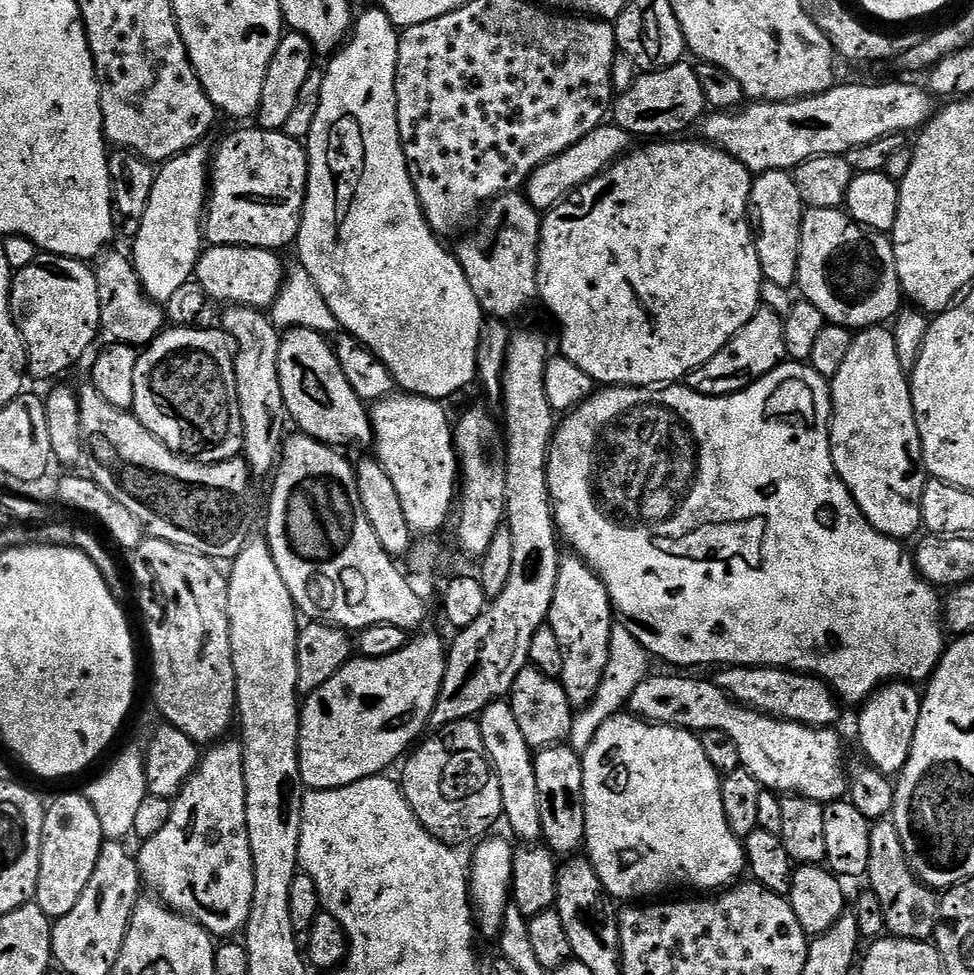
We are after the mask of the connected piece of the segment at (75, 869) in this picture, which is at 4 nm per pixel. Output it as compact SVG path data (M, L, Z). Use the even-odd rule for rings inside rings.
M64 792L53 804L49 803L45 807L34 903L49 920L61 920L63 916L70 914L70 910L74 910L74 906L78 906L78 898L82 898L82 890L86 890L98 866L104 842L102 822L98 822L98 814L94 814L94 806L88 801L87 795Z

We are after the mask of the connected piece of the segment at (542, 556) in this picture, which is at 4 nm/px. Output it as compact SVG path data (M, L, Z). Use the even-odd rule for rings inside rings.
M540 332L511 333L508 353L505 356L503 378L504 420L502 432L508 435L508 452L504 456L506 466L506 527L510 530L510 542L514 546L514 558L510 566L510 578L506 590L489 603L485 614L469 628L455 633L456 641L450 644L444 662L444 677L430 721L433 729L445 728L455 720L479 717L488 704L499 701L511 693L514 682L522 669L529 667L530 641L534 630L548 622L550 606L554 602L554 590L558 582L558 570L562 559L558 543L556 518L552 515L552 495L548 489L548 452L552 449L552 438L558 427L557 417L546 398L544 375L550 359L548 344Z

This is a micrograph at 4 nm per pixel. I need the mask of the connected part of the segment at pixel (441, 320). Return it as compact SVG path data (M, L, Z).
M373 6L369 12L355 17L354 27L339 52L327 61L324 81L320 84L320 101L316 104L316 113L312 116L312 129L308 132L306 147L308 150L308 195L304 197L304 215L300 218L300 234L294 241L294 248L300 251L299 263L314 278L322 298L330 306L337 325L355 340L361 340L378 359L390 370L396 387L409 396L425 396L428 400L448 402L455 392L460 392L471 380L477 379L476 355L480 340L480 331L486 319L486 313L480 308L474 290L462 270L459 259L444 249L445 241L433 232L424 217L424 208L416 193L412 176L408 172L408 159L404 157L404 147L400 141L400 123L396 117L396 63L400 32L392 19L379 7Z

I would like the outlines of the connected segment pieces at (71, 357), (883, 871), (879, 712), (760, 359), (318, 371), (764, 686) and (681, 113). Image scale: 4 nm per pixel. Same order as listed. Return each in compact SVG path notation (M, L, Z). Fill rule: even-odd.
M57 256L49 261L45 268L29 266L15 273L10 301L20 319L31 375L44 380L74 367L102 332L100 287L95 271L85 261L70 256Z
M891 819L877 820L872 824L870 834L870 862L866 873L871 891L878 894L878 902L882 902L882 910L886 910L888 932L893 936L901 936L907 940L931 941L940 927L941 897L929 888L908 863L904 852L904 843Z
M897 678L879 688L864 701L860 712L860 748L868 755L867 763L877 772L889 778L899 777L900 771L906 766L910 758L910 750L914 746L914 730L918 730L920 717L920 701L922 692L915 683L904 678Z
M761 307L750 322L746 322L746 326L742 326L742 330L738 330L738 334L734 334L734 338L730 338L730 342L726 342L714 358L710 358L710 362L694 369L686 377L686 384L703 396L732 396L770 374L779 364L785 363L787 356L784 317L774 310Z
M305 327L290 328L283 333L279 350L279 381L282 382L285 411L303 435L335 448L352 442L368 447L373 443L371 413L365 401L354 393L333 345L323 333Z
M735 666L725 667L717 676L714 683L723 692L728 693L737 704L743 704L746 708L755 708L757 712L765 716L777 716L780 720L792 720L795 724L808 724L811 728L830 728L839 725L841 701L832 690L832 685L817 676L809 676L799 670L786 668L738 668Z
M681 62L657 72L644 72L637 75L630 90L615 97L610 116L616 127L633 138L676 138L692 123L705 115L706 105L699 71L691 68L688 62Z

